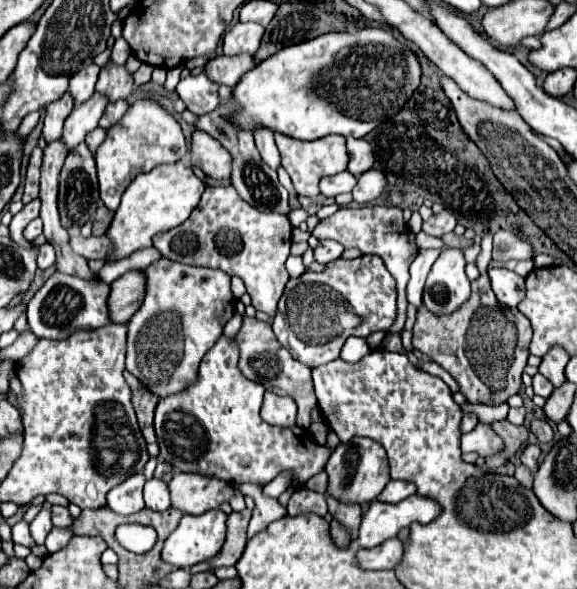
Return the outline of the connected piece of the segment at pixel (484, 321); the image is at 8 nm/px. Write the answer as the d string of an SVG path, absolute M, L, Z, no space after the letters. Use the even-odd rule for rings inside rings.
M481 274L477 280L471 282L471 298L465 306L461 306L453 316L433 316L425 306L417 310L417 322L413 326L413 348L431 356L441 368L445 368L459 384L459 392L467 398L469 404L487 404L499 406L509 400L509 396L517 394L521 388L521 374L527 366L529 356L529 342L531 342L531 324L525 316L517 310L503 308L489 284L487 274ZM521 336L521 354L517 354L517 340Z

